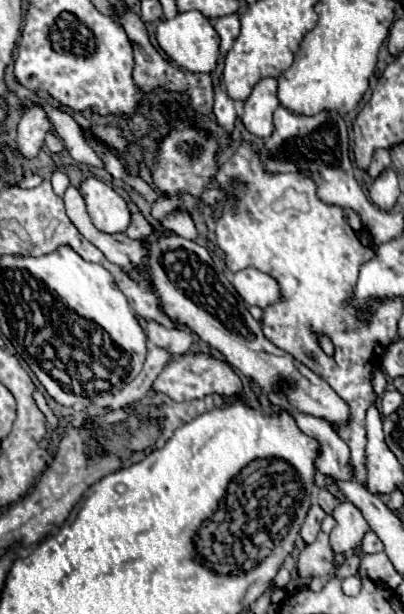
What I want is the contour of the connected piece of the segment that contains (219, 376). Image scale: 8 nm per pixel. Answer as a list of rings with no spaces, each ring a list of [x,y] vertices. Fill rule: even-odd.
[[[185,354],[173,358],[157,376],[153,382],[155,392],[167,394],[175,402],[189,402],[189,400],[199,400],[209,394],[219,394],[219,396],[229,396],[229,398],[239,398],[243,394],[243,384],[237,376],[237,372],[223,360],[217,360],[207,354]]]

